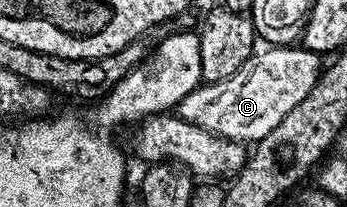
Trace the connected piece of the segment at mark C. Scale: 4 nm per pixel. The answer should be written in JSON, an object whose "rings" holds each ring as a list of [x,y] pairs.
{"rings":[[[271,46],[256,51],[241,69],[217,83],[204,83],[177,105],[177,114],[193,125],[218,136],[255,144],[297,106],[316,85],[321,72],[320,55],[302,46]]]}

